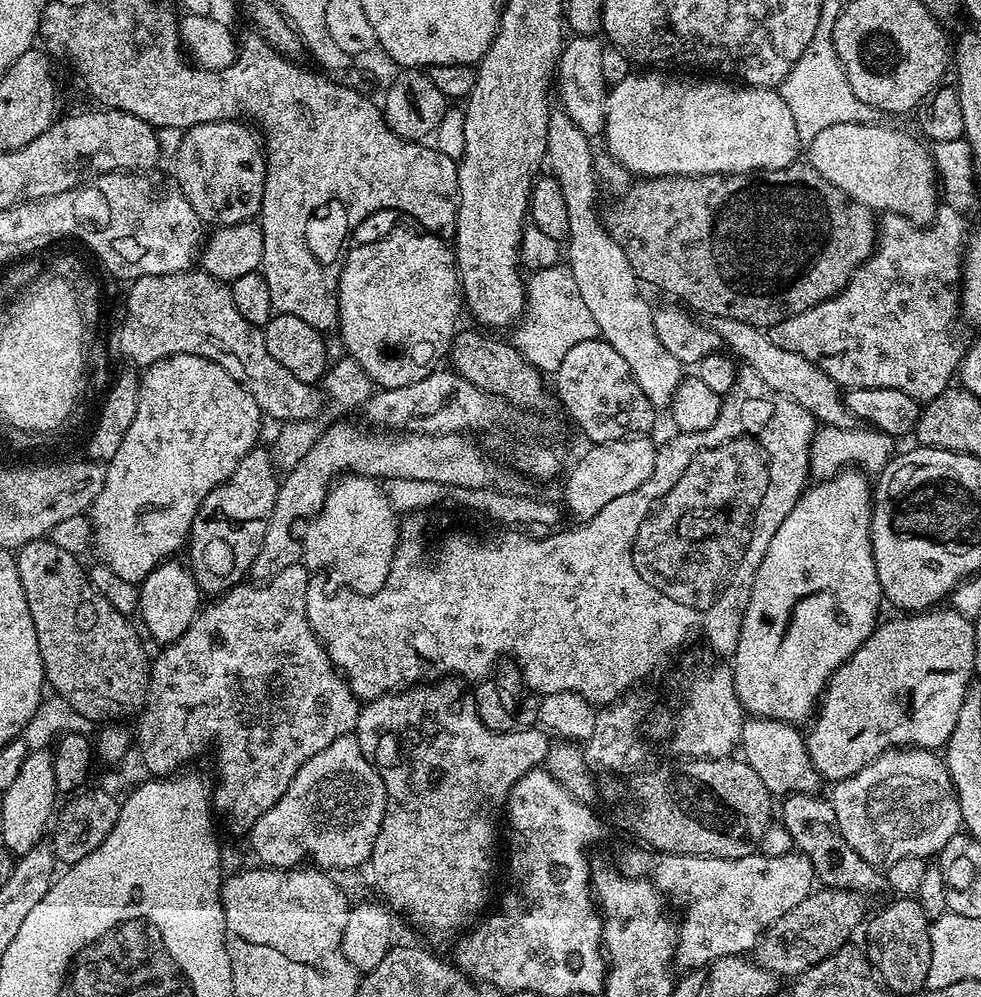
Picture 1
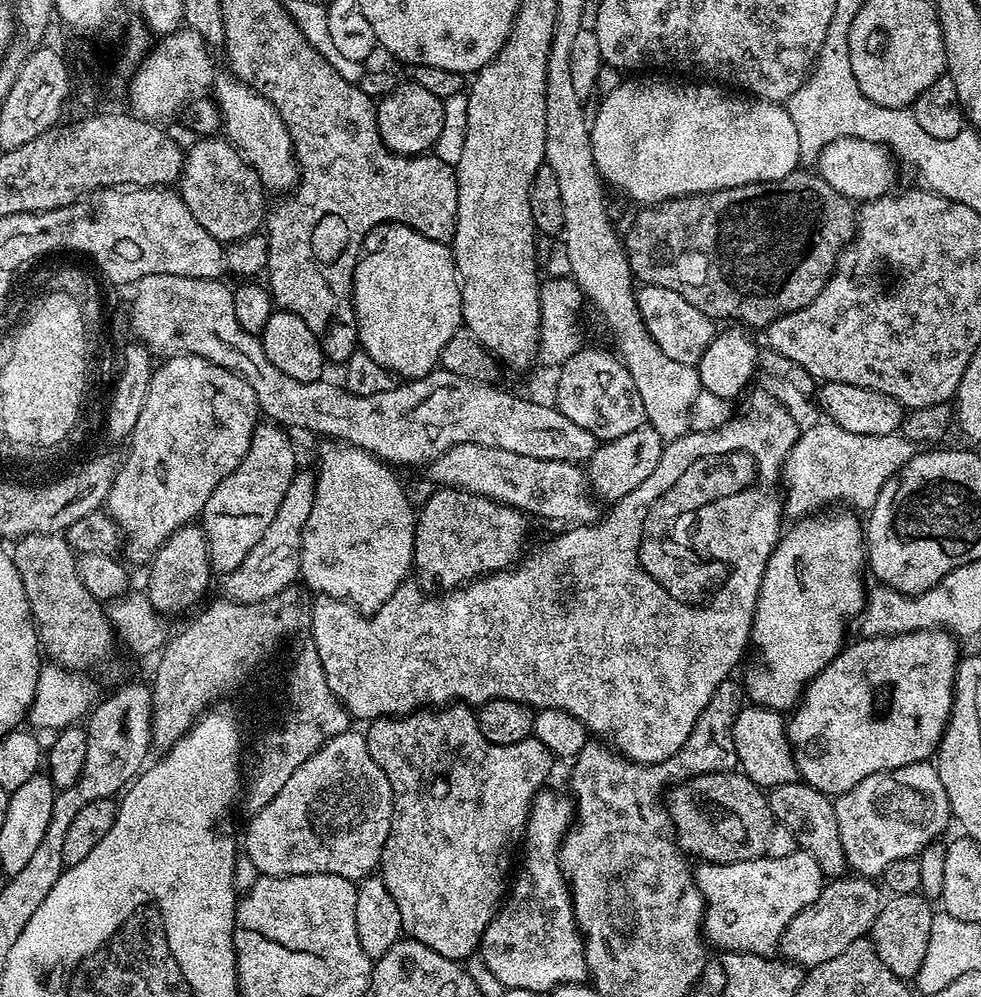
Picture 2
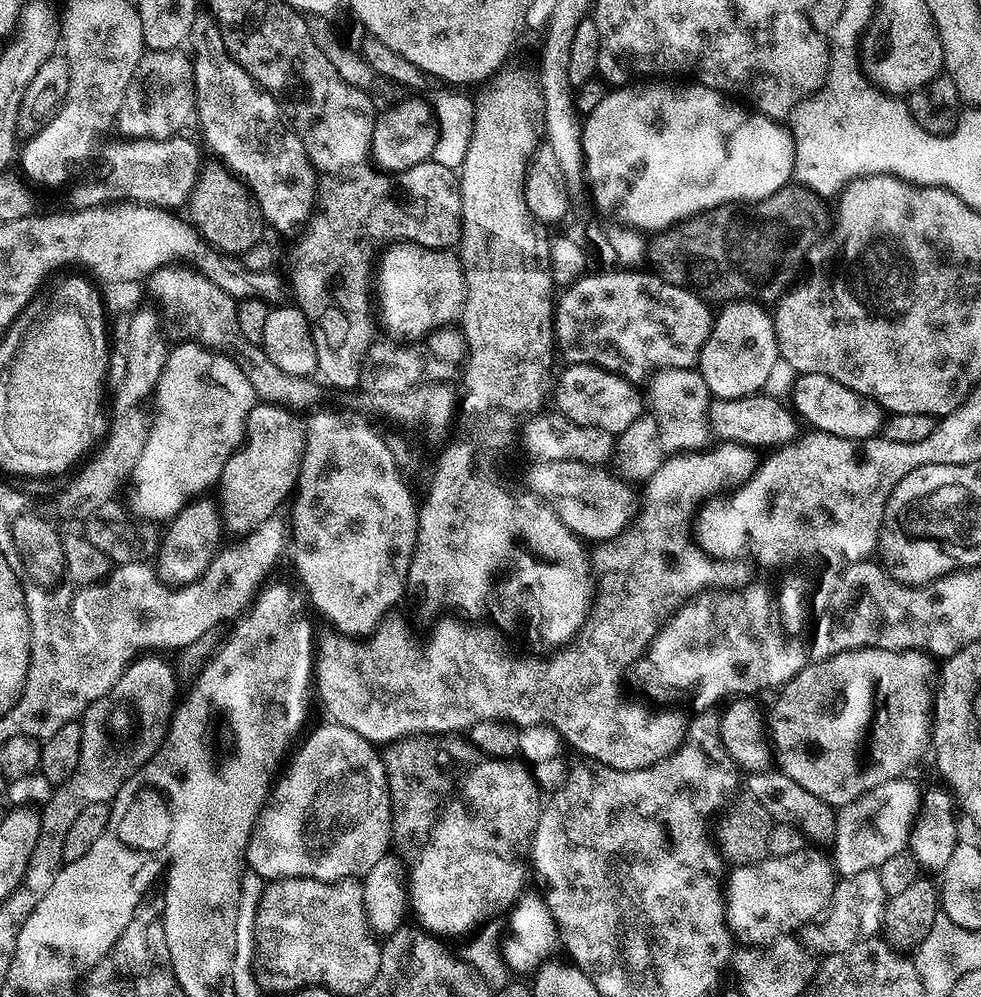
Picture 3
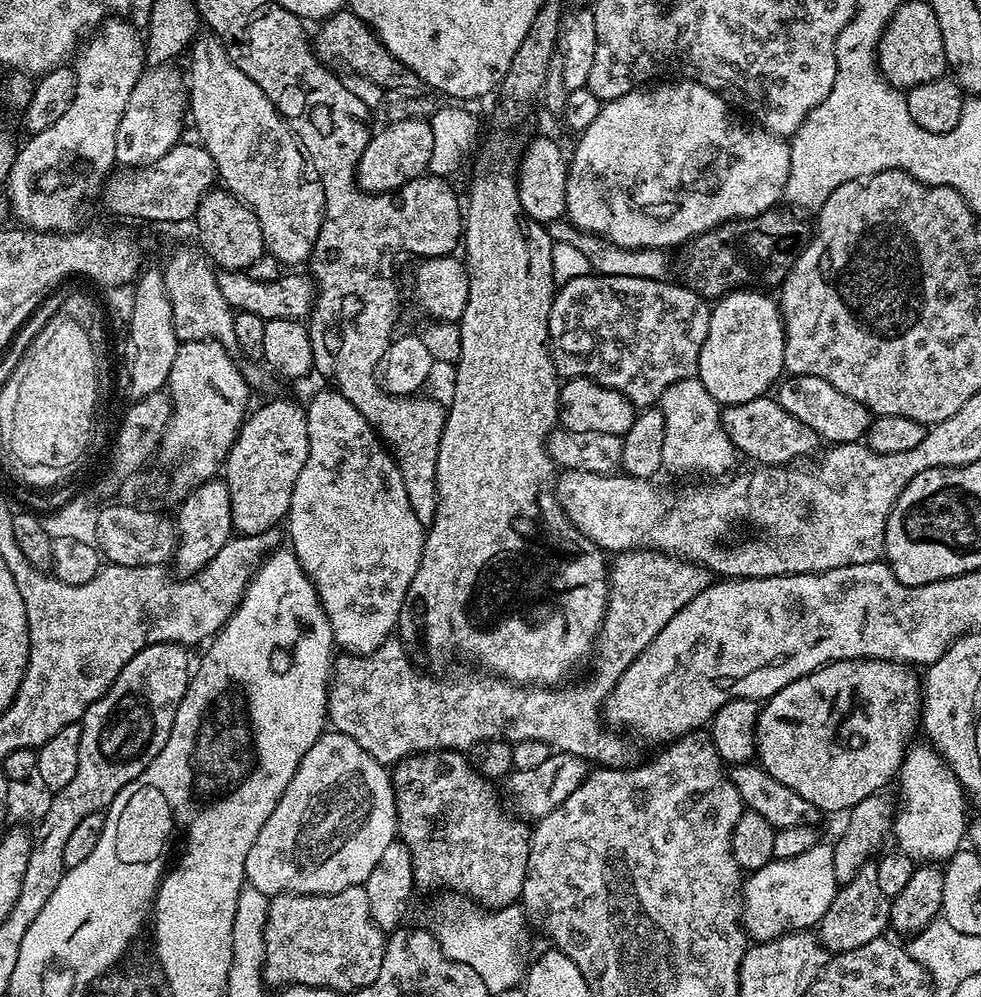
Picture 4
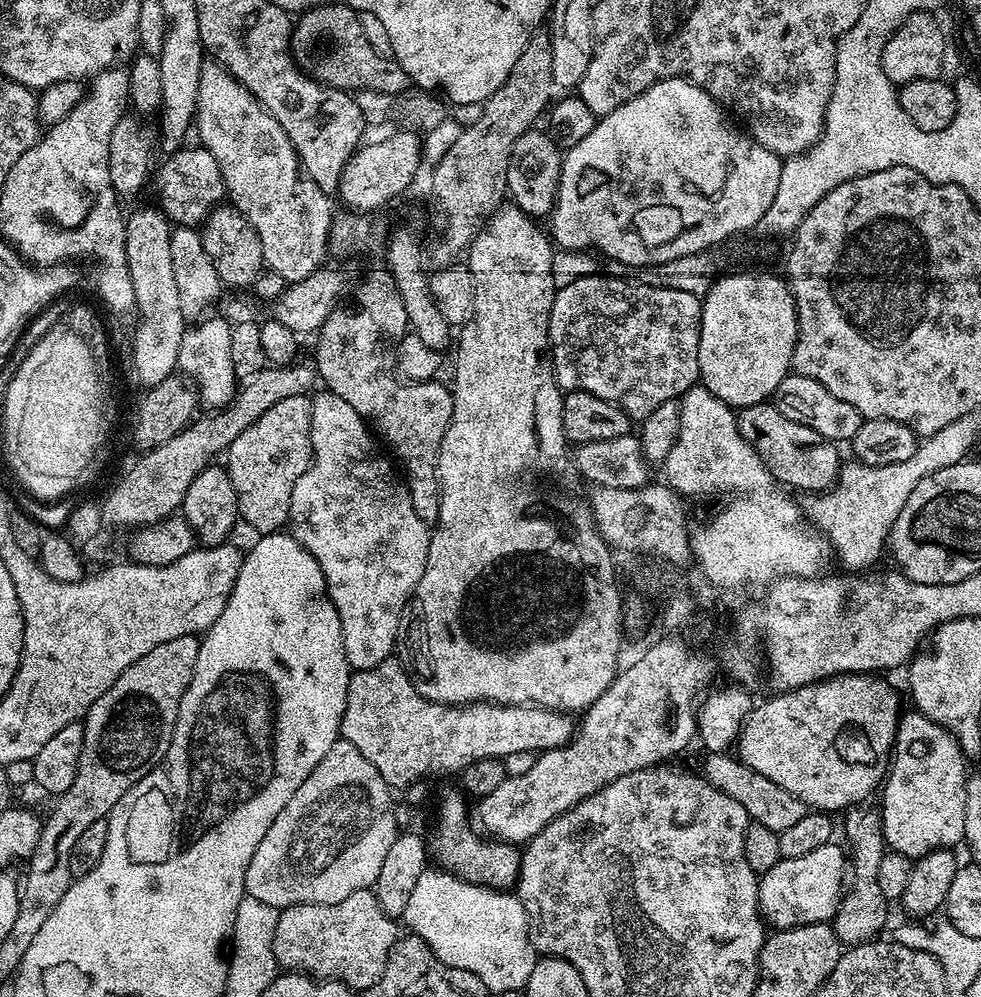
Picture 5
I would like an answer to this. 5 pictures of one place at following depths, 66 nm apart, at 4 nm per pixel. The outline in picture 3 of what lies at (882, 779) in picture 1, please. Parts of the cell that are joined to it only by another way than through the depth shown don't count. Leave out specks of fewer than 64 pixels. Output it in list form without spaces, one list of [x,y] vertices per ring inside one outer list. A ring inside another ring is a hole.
[[[896,777],[876,784],[870,791],[841,807],[836,813],[835,838],[832,843],[833,868],[841,877],[875,871],[895,854],[907,849],[912,829],[919,818],[924,798],[916,783],[907,777]]]

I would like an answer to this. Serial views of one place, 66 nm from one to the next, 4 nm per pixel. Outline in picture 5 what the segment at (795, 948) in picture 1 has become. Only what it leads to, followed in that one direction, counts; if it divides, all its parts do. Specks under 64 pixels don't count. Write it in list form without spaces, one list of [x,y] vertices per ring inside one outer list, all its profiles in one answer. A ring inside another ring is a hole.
[[[857,806],[849,808],[843,813],[844,832],[852,843],[850,848],[850,860],[856,863],[854,866],[854,884],[849,892],[843,893],[840,907],[836,909],[834,927],[836,937],[840,939],[841,945],[851,946],[863,944],[879,937],[888,920],[888,908],[890,901],[882,894],[878,886],[878,862],[882,862],[886,845],[884,842],[884,827],[880,821],[879,811],[874,807]]]

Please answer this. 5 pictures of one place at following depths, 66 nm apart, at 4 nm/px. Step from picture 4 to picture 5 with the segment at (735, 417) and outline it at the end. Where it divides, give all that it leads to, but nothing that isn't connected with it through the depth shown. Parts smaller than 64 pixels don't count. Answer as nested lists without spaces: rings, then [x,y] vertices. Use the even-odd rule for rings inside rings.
[[[765,402],[741,408],[736,421],[742,438],[746,438],[746,442],[762,458],[772,477],[781,485],[789,489],[801,488],[801,493],[804,494],[819,494],[829,491],[836,483],[842,463],[840,452],[836,449],[839,447],[833,441],[822,438],[818,430],[786,418],[786,414],[782,414],[775,403]]]

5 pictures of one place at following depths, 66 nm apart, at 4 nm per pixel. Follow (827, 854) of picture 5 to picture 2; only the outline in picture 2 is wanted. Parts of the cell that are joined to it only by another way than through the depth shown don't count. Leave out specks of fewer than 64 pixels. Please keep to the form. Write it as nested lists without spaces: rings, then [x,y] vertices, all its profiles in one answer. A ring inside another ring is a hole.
[[[797,850],[794,854],[786,854],[786,858],[762,855],[757,860],[729,864],[700,862],[694,868],[694,882],[704,899],[702,931],[709,945],[717,944],[715,947],[725,952],[752,952],[756,956],[771,957],[779,949],[782,934],[786,926],[790,926],[790,918],[816,901],[826,878],[809,852]]]

